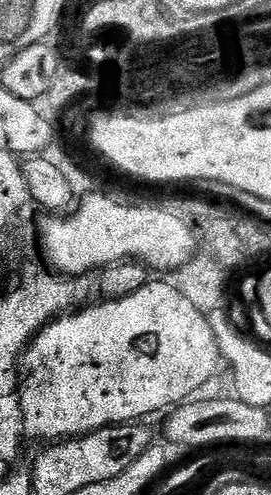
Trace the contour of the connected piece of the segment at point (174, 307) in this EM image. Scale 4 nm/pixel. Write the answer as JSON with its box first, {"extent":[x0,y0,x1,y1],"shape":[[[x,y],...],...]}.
{"extent":[19,279,222,443],"shape":[[[157,279],[150,280],[148,285],[145,285],[139,291],[135,291],[135,295],[127,295],[126,297],[120,297],[114,301],[108,299],[98,300],[98,305],[93,305],[90,309],[85,309],[82,313],[77,313],[78,311],[70,312],[68,315],[60,316],[56,320],[50,322],[46,327],[41,330],[41,332],[29,343],[27,348],[27,356],[24,358],[23,366],[25,365],[25,375],[23,371],[23,380],[19,385],[19,396],[22,405],[22,415],[23,423],[25,424],[25,437],[31,439],[34,437],[35,440],[41,441],[40,443],[56,443],[58,441],[63,441],[71,437],[81,437],[84,433],[94,433],[96,429],[106,429],[108,425],[123,425],[126,423],[137,423],[142,419],[149,419],[152,413],[157,413],[160,409],[165,409],[164,411],[172,410],[174,407],[190,400],[194,395],[200,394],[197,393],[213,376],[217,373],[217,364],[222,364],[222,357],[220,353],[220,348],[217,346],[217,341],[215,337],[215,331],[212,330],[212,325],[209,322],[207,313],[204,309],[201,309],[199,305],[191,302],[186,296],[181,295],[179,290],[176,287],[176,284],[170,283],[169,281],[157,281]]]}

